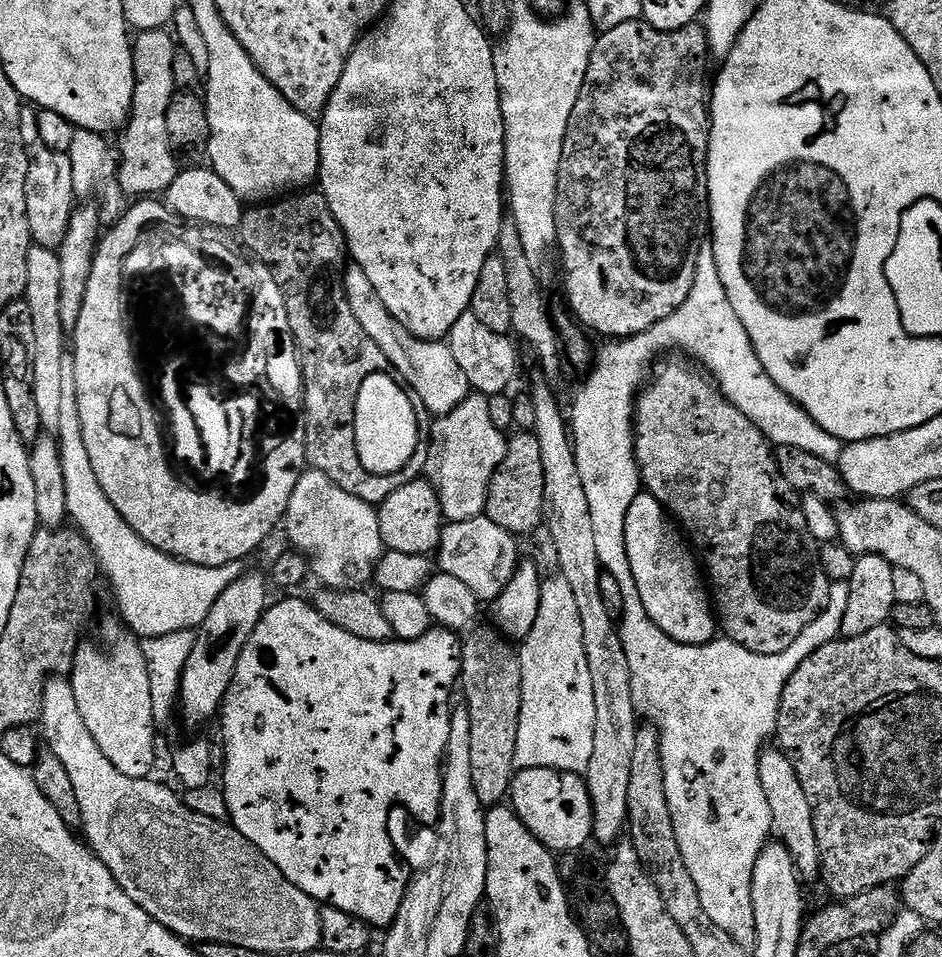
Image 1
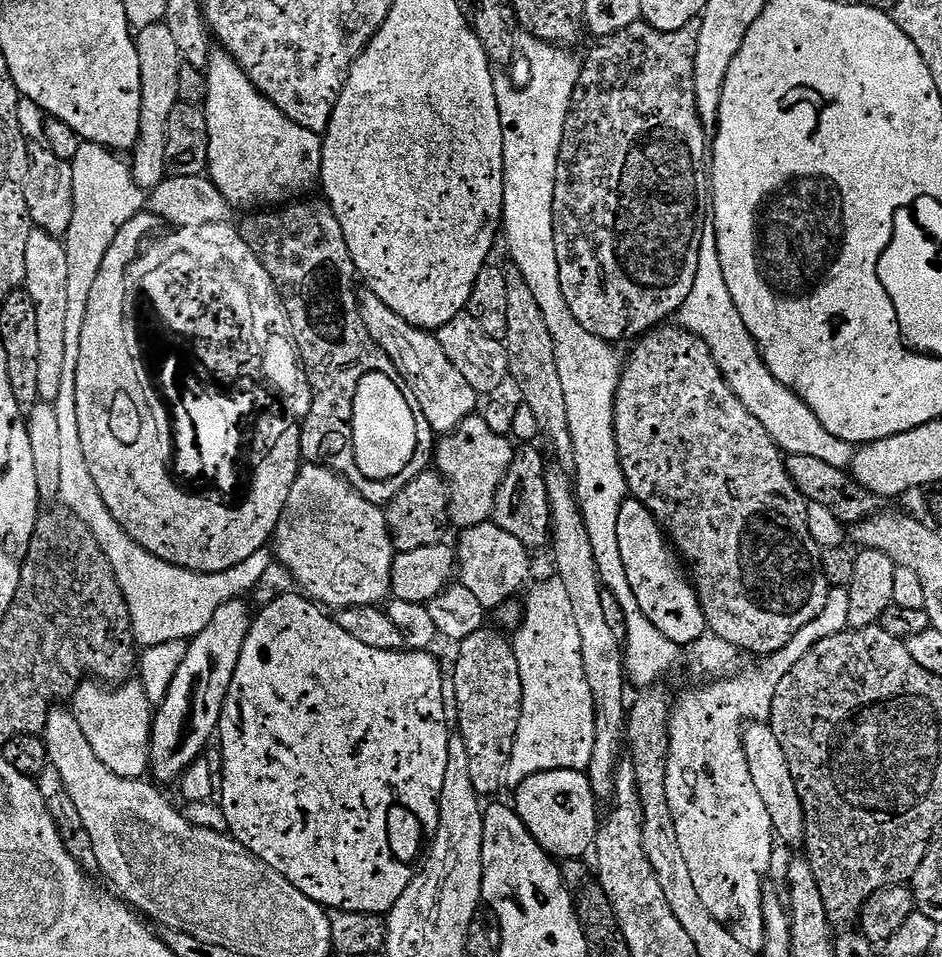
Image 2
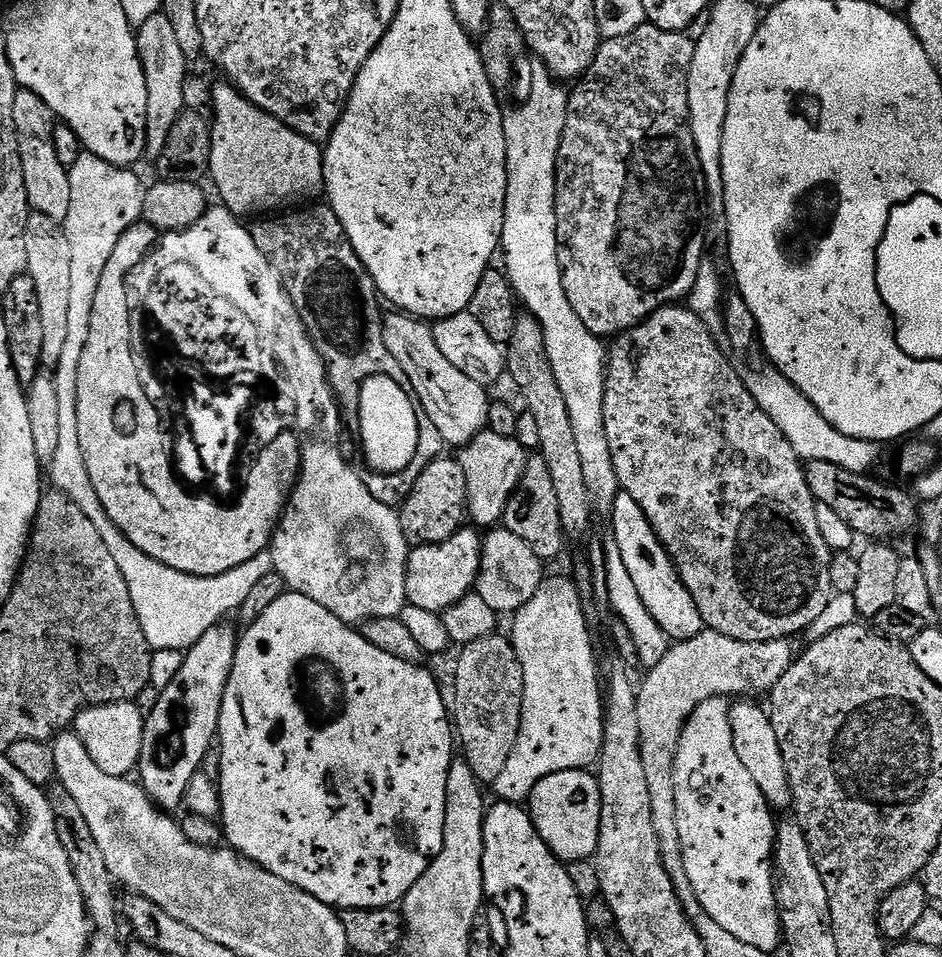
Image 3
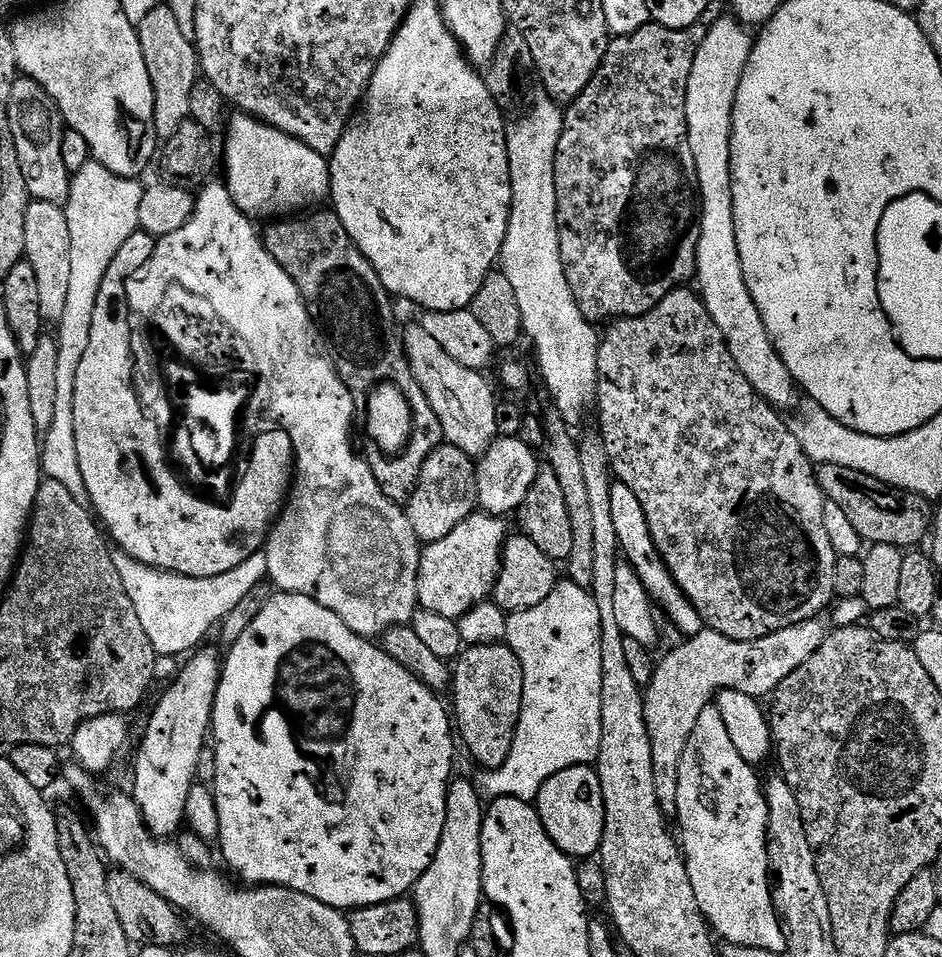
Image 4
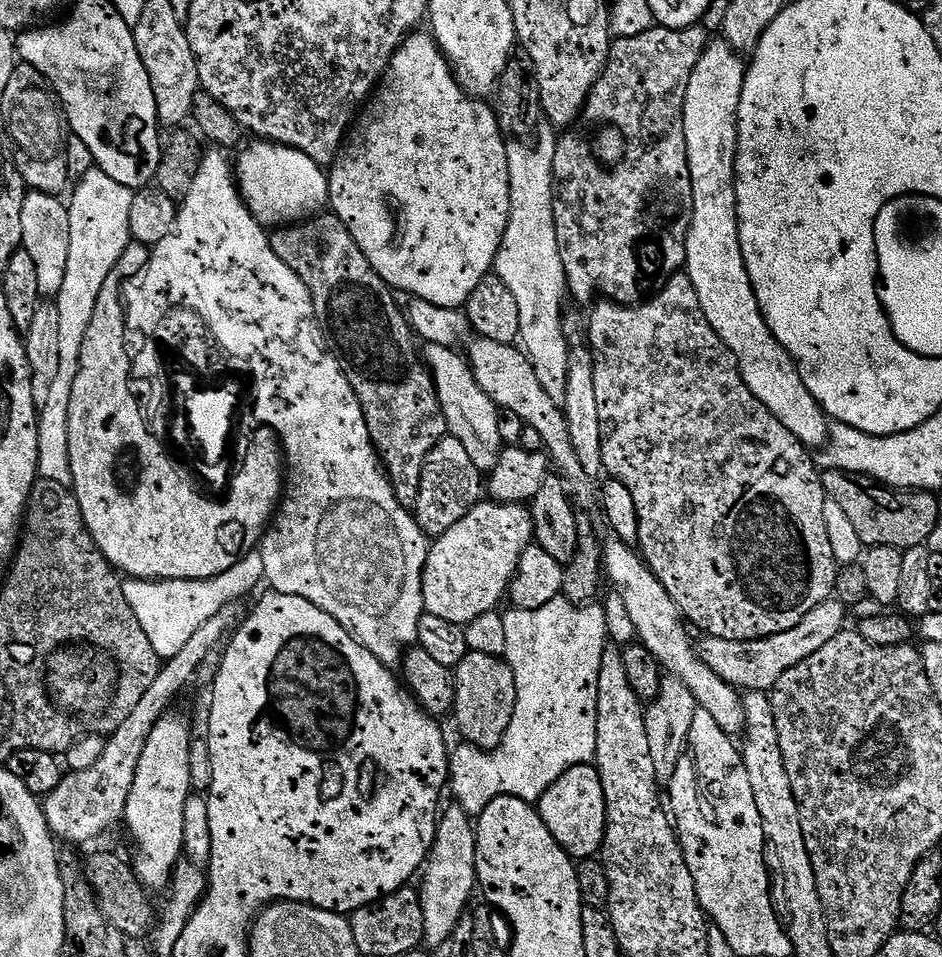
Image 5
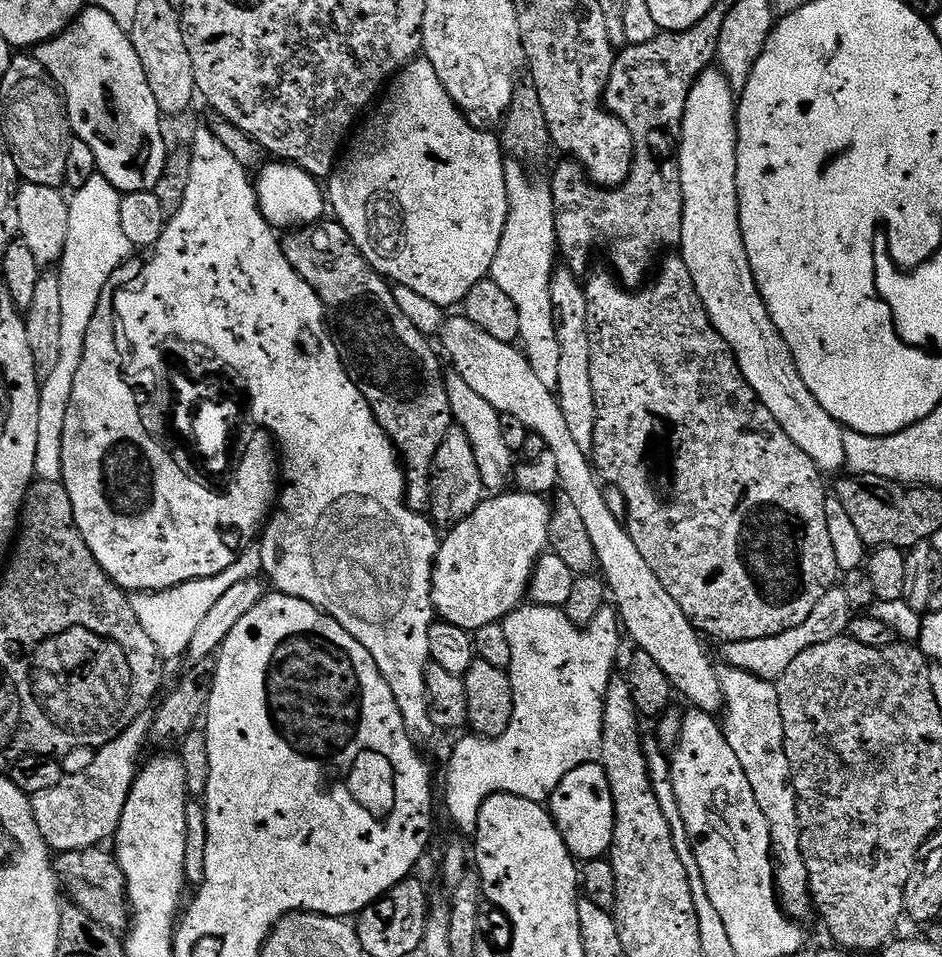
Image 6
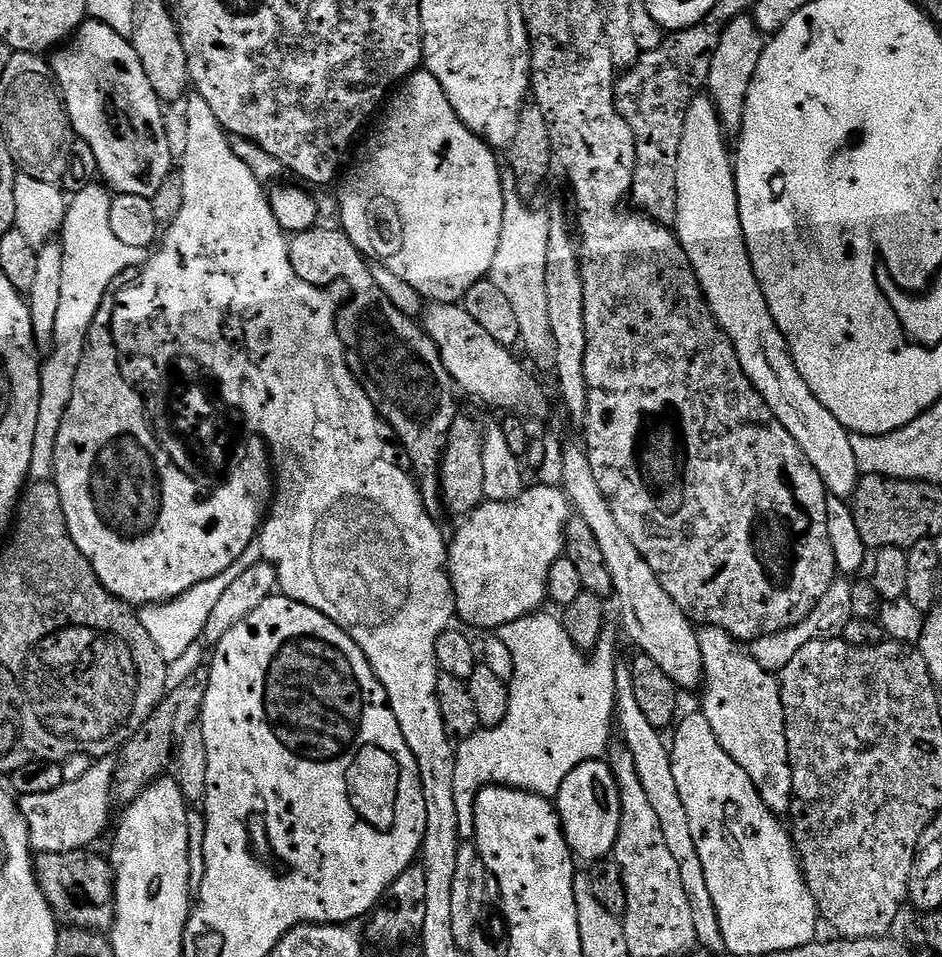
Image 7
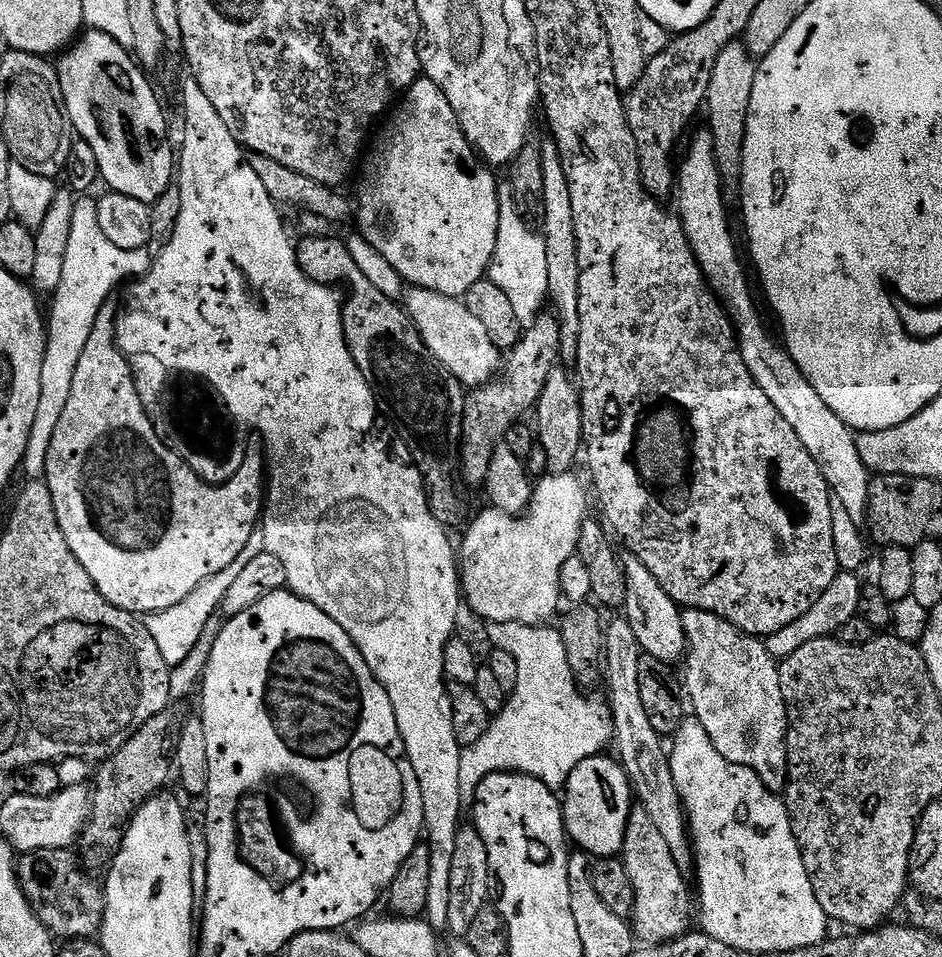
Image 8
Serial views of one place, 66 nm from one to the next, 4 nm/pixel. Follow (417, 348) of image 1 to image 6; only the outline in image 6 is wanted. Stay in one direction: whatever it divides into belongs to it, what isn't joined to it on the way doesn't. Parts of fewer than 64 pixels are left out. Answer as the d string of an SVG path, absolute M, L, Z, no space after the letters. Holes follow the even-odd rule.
M449 375L447 381L452 419L455 427L460 428L466 434L466 438L470 438L474 462L478 462L484 487L492 494L503 493L514 480L514 454L502 439L501 415L494 410L494 406L490 406L490 402L486 402L486 398L476 394L460 376Z

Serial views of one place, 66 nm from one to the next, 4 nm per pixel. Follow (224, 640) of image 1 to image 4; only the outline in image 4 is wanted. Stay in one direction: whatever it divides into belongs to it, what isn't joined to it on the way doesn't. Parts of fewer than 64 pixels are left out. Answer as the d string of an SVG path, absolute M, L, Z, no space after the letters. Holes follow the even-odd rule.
M201 647L187 657L188 665L177 671L174 679L167 685L169 687L160 696L148 725L144 728L144 737L140 740L140 749L136 752L136 777L132 780L130 795L140 807L144 825L155 836L161 838L175 837L175 832L182 828L186 814L186 798L190 798L192 785L197 783L196 767L200 752L206 746L212 727L212 711L220 685L222 671L222 656L215 647Z

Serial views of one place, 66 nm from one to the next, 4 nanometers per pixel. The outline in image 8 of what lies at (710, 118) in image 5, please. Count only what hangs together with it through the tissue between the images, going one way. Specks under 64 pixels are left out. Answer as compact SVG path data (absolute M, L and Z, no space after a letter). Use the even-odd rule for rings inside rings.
M700 130L700 133L688 144L688 153L684 156L684 165L678 168L678 196L680 192L680 209L678 215L684 223L684 229L688 235L690 246L696 255L696 261L700 263L700 269L704 271L704 277L708 279L708 287L716 293L716 299L724 305L735 329L736 341L740 343L740 353L758 386L762 386L766 398L774 402L778 414L790 422L794 434L798 434L798 439L802 441L802 446L818 462L818 470L822 470L822 478L826 478L828 491L832 493L834 499L842 502L846 514L850 514L850 522L857 526L863 525L868 519L868 481L870 473L867 466L858 458L858 446L853 429L849 428L822 398L818 398L818 390L806 382L802 370L788 357L788 349L784 347L779 339L776 340L768 333L768 328L764 325L764 320L760 317L760 312L756 309L756 300L752 297L752 288L748 285L748 276L744 273L744 264L740 261L740 252L736 249L736 240L732 237L732 228L728 225L728 204L724 201L726 189L724 179L720 176L718 162L714 158L714 138L707 130Z

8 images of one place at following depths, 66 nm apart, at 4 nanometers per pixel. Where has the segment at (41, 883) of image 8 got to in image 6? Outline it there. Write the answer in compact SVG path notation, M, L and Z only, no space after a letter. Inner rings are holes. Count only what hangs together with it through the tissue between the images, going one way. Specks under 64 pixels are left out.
M103 847L83 848L77 852L62 852L55 857L54 867L67 899L77 904L94 922L106 926L117 934L127 933L130 927L128 907L128 887L122 872L111 851L103 852Z

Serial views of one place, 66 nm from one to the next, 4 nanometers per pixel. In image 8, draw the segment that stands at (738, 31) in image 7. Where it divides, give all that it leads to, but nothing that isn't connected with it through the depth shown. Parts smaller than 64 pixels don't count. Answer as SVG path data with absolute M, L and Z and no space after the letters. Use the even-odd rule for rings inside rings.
M733 42L730 46L726 46L726 50L722 50L722 54L718 54L718 62L714 62L714 74L710 74L710 86L708 87L708 98L706 101L706 112L708 108L708 124L706 130L714 138L714 158L718 162L718 170L720 176L724 179L725 189L736 190L740 186L740 175L742 174L742 158L744 157L744 143L746 142L746 122L748 121L748 111L750 110L750 93L754 90L754 78L756 77L757 61L749 55L747 48L742 42Z

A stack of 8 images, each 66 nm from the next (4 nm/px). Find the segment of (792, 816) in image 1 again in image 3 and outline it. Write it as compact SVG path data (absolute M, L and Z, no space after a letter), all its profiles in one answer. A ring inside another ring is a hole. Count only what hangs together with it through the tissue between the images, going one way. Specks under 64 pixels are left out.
M748 698L737 699L728 709L730 728L734 734L734 750L738 750L738 759L742 761L742 766L746 766L746 770L750 770L750 778L758 782L758 790L762 790L769 805L776 810L791 809L792 791L786 758L782 758L782 746L778 746L778 734L774 734L771 715L750 701Z

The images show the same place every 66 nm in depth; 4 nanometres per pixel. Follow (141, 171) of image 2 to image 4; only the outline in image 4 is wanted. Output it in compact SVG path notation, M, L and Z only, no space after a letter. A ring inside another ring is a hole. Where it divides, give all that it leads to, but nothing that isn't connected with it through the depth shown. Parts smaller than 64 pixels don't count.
M162 2L138 26L142 58L146 58L146 70L150 70L150 82L154 86L154 126L156 139L163 142L169 140L190 118L190 94L194 90L198 79L198 57L193 41L182 34L178 21Z

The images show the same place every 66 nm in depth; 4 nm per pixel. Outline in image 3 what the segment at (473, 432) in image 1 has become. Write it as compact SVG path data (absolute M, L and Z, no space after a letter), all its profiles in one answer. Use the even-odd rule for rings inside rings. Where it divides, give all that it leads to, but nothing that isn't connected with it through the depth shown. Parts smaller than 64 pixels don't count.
M487 430L479 432L469 444L463 445L459 452L458 459L462 471L466 473L467 515L477 529L491 529L503 521L504 511L522 478L529 453L515 438Z

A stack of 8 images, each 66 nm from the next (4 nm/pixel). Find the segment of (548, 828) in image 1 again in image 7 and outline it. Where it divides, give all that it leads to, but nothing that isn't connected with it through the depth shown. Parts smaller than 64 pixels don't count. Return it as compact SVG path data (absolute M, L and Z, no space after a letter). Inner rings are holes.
M595 759L584 760L582 766L570 770L570 774L566 774L566 782L562 782L554 797L568 849L577 861L595 862L611 857L618 838L620 795L616 779L603 759Z

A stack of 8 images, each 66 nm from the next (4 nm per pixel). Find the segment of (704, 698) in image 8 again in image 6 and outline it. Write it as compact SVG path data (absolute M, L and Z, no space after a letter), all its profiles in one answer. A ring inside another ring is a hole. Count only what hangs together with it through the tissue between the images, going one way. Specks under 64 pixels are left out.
M724 666L719 669L720 685L724 695L722 709L722 727L726 742L730 742L730 750L738 754L738 762L742 762L742 770L746 770L746 778L750 782L750 790L754 790L754 799L757 800L762 814L766 814L766 822L770 826L772 839L772 863L776 877L776 895L781 908L797 922L804 922L808 915L813 915L812 891L808 885L808 871L804 855L800 849L800 823L796 809L796 791L792 785L792 771L790 758L786 758L784 745L784 727L782 726L782 710L778 702L778 690L771 680L758 678L752 672L741 668Z

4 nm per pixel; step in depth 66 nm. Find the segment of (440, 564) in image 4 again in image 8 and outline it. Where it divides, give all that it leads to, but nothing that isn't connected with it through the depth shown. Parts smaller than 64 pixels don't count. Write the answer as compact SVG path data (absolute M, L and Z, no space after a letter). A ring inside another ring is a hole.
M572 472L541 476L535 481L532 501L523 516L514 517L491 506L485 509L473 518L472 525L464 532L464 541L458 544L460 586L467 611L469 608L488 624L525 624L535 628L547 625L551 621L548 619L561 611L562 566L566 566L566 558L576 555L580 531L590 516L583 482Z

